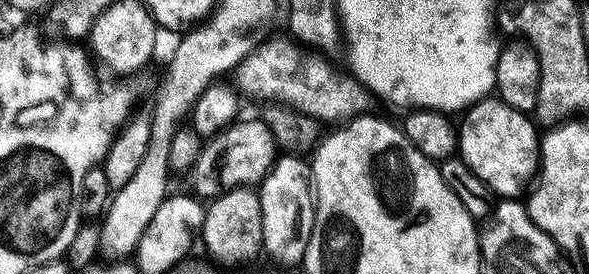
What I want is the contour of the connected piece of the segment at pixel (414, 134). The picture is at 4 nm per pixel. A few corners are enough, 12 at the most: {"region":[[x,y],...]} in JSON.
{"region":[[412,109],[404,136],[439,161],[442,181],[466,213],[487,219],[492,190],[459,157],[457,124],[442,111]]}

